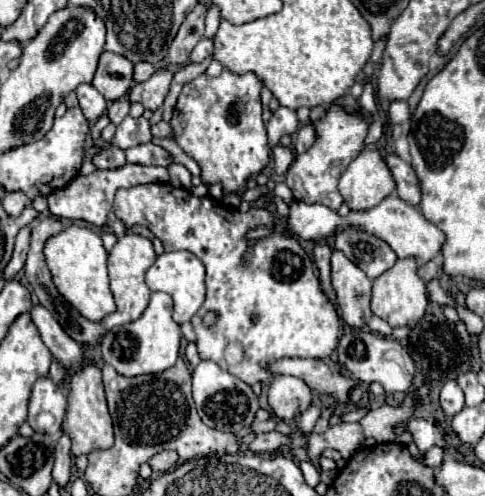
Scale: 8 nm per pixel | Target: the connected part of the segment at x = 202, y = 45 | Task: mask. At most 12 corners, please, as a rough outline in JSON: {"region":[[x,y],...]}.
{"region":[[200,39],[192,49],[190,61],[202,63],[214,53],[212,39]]}

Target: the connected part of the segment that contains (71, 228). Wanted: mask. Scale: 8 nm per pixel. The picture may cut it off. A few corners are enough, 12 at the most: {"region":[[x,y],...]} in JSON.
{"region":[[68,225],[42,253],[56,289],[100,323],[116,311],[108,253]]}

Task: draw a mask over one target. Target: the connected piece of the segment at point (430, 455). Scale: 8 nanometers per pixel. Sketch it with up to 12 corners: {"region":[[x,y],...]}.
{"region":[[414,443],[408,451],[420,463],[438,469],[442,465],[444,451],[432,447],[428,453],[416,453]]}

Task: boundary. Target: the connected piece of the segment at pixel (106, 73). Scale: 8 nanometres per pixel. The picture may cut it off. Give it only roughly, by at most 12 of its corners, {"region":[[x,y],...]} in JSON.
{"region":[[104,51],[92,85],[106,101],[128,93],[134,65]]}

